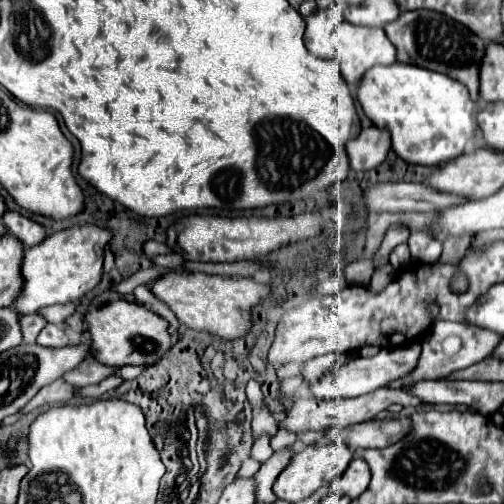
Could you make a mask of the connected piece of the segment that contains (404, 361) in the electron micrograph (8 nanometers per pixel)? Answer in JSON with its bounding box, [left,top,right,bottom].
[309,344,421,398]

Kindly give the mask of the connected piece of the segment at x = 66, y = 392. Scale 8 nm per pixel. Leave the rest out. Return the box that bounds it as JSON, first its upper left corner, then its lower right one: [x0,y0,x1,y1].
[21,380,73,414]

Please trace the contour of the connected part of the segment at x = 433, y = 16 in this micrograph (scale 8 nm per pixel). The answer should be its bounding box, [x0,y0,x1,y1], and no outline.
[385,10,487,100]

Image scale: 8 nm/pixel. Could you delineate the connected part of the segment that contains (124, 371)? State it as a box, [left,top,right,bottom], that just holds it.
[115,366,145,380]

